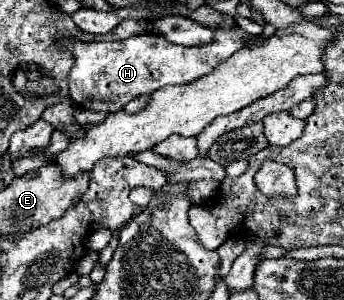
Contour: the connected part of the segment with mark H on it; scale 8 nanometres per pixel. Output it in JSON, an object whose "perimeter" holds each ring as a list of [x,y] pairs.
{"perimeter":[[[236,26],[228,30],[216,30],[216,36],[210,44],[198,46],[172,44],[164,40],[164,36],[150,32],[126,38],[122,42],[84,42],[78,38],[60,38],[56,40],[56,48],[74,56],[74,64],[68,74],[70,98],[74,104],[82,110],[112,114],[142,94],[150,94],[170,84],[188,84],[204,74],[210,74],[220,62],[228,60],[228,56],[246,46],[250,40],[258,38],[260,36],[250,36]]]}

